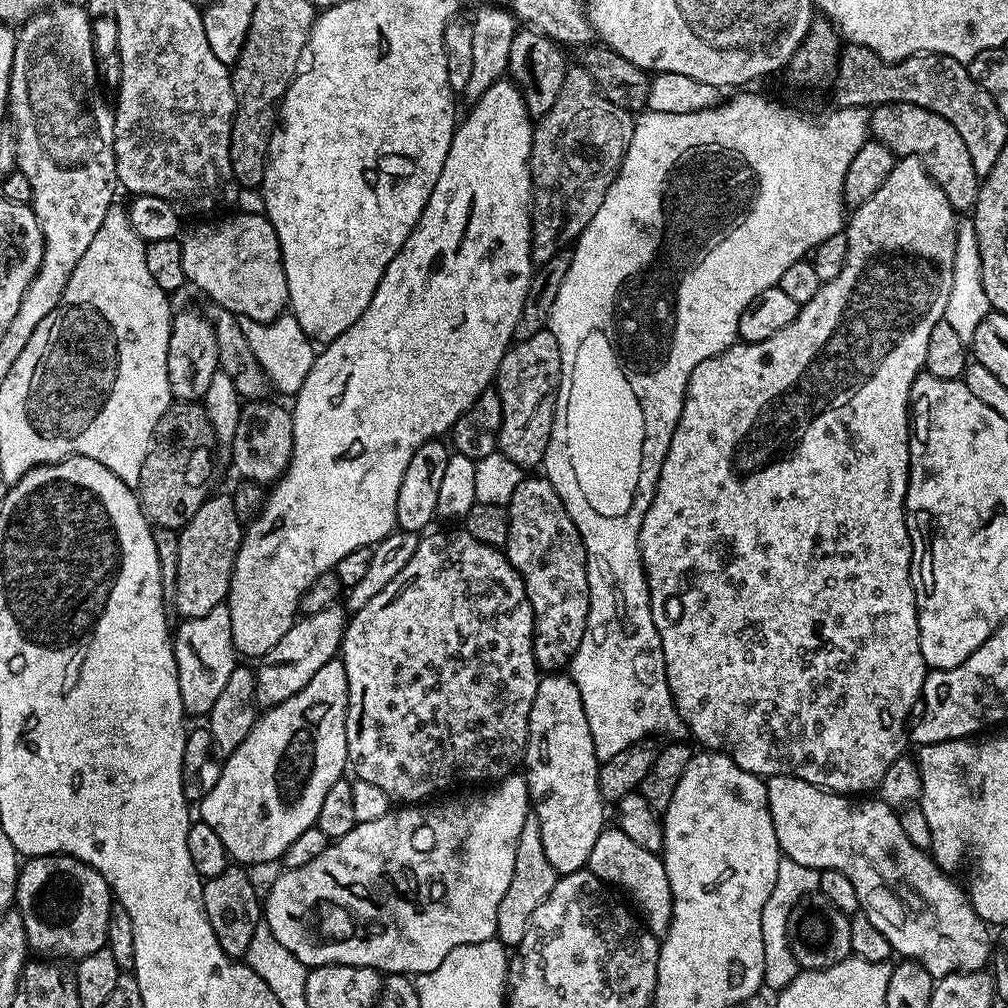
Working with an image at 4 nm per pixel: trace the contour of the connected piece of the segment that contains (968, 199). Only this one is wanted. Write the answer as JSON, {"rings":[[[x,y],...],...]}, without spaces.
{"rings":[[[877,104],[870,112],[870,132],[875,139],[880,140],[891,152],[896,153],[897,157],[901,156],[917,156],[924,163],[924,168],[929,176],[934,178],[934,182],[946,194],[946,198],[950,202],[950,206],[958,214],[971,213],[976,207],[976,199],[980,193],[980,181],[982,177],[974,170],[974,162],[970,162],[970,150],[966,150],[966,142],[962,142],[962,134],[958,134],[958,130],[954,130],[954,126],[950,126],[950,122],[946,122],[946,118],[942,118],[938,114],[934,114],[930,110],[922,110],[922,106],[910,106],[909,104]]]}

